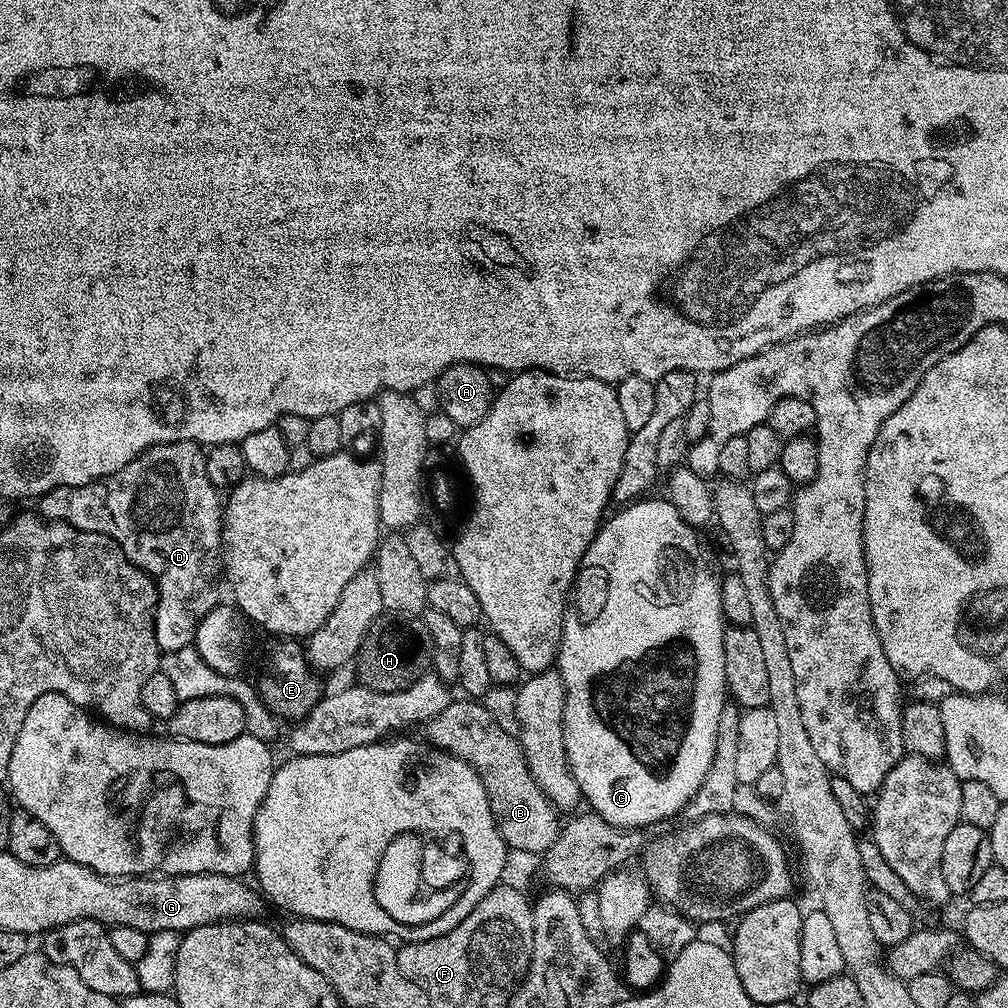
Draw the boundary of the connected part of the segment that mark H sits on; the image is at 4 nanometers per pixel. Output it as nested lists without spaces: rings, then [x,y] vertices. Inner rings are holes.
[[[381,614],[370,626],[354,667],[361,685],[372,692],[397,692],[406,690],[418,678],[429,675],[432,667],[432,642],[430,634],[419,623],[407,624],[407,619],[396,614]]]

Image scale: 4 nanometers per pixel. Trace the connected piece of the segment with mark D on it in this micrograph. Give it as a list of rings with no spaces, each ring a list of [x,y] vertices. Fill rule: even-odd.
[[[189,440],[174,442],[173,444],[159,444],[153,448],[146,449],[140,456],[135,456],[122,470],[104,477],[102,480],[96,480],[93,484],[83,484],[82,486],[62,486],[44,493],[39,497],[38,508],[39,515],[45,520],[59,520],[61,524],[69,524],[83,532],[97,532],[103,536],[109,536],[124,552],[124,556],[135,568],[140,568],[147,576],[151,576],[156,583],[156,611],[152,617],[152,626],[156,641],[160,647],[161,653],[173,652],[189,647],[196,639],[196,631],[199,623],[202,622],[212,608],[218,604],[216,599],[216,579],[219,581],[222,576],[222,553],[220,551],[220,526],[222,523],[222,496],[221,493],[206,478],[206,462],[204,461],[206,452],[203,447]]]

